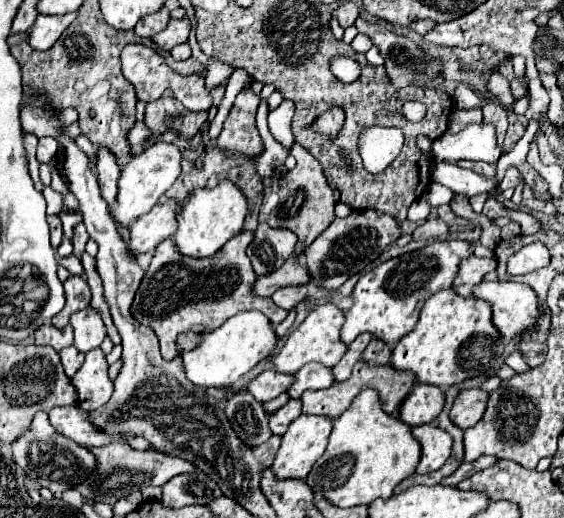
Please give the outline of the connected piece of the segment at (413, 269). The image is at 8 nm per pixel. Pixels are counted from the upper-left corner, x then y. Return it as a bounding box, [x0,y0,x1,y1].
[341,241,471,345]

